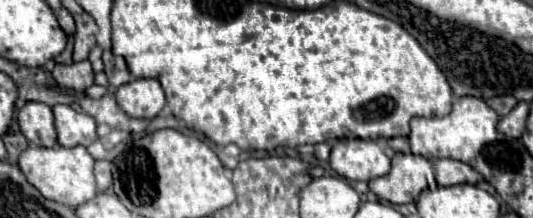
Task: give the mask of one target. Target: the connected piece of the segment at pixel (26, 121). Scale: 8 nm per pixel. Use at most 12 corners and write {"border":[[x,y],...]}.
{"border":[[25,103],[17,123],[29,143],[57,145],[49,105]]}

